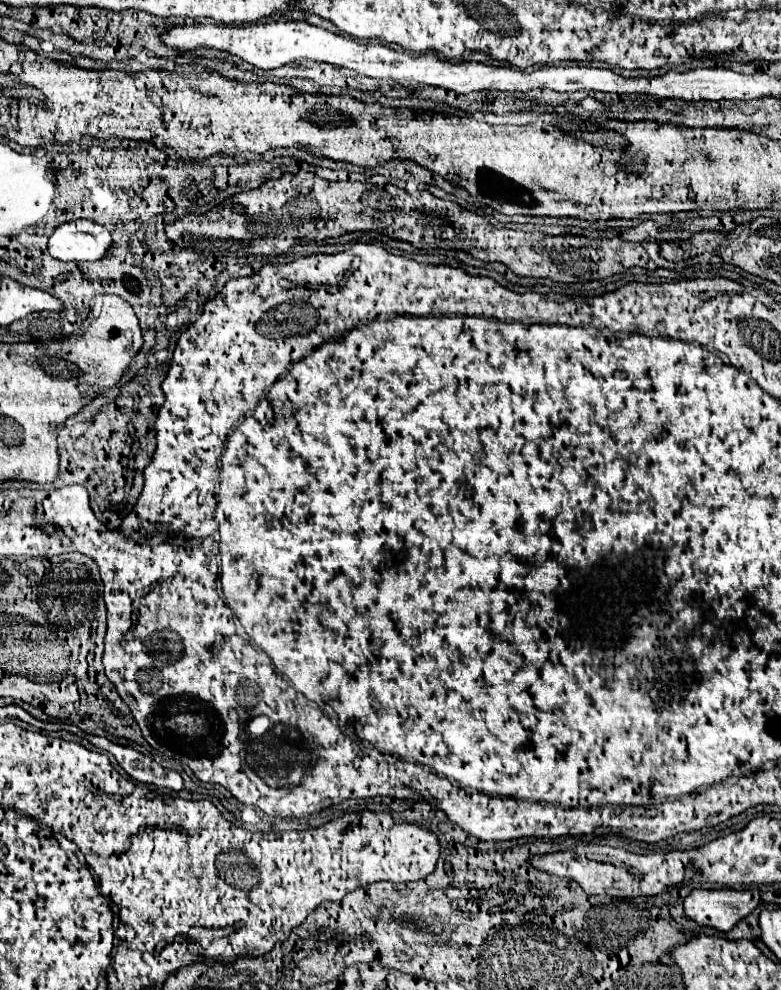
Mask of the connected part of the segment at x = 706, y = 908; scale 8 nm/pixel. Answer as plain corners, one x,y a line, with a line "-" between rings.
694,889
684,899
684,913
698,925
708,925
718,931
730,931
760,903
760,893
750,889

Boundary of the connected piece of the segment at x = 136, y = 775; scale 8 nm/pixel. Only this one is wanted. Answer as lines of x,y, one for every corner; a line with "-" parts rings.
71,724
71,732
79,737
84,737
86,741
90,741
92,745
96,745
102,751
108,751
116,757
116,761
120,763
120,767
134,779
140,783
150,783
156,787
168,787
174,791
182,789
182,777
178,771
166,769
162,765
158,765
154,759
134,751
128,745
118,745
108,741
106,737
98,737
98,735
85,735
85,733
77,726

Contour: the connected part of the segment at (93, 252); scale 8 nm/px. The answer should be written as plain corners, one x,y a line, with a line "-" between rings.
88,219
62,223
48,239
48,251
60,261
96,261
112,245
110,233

